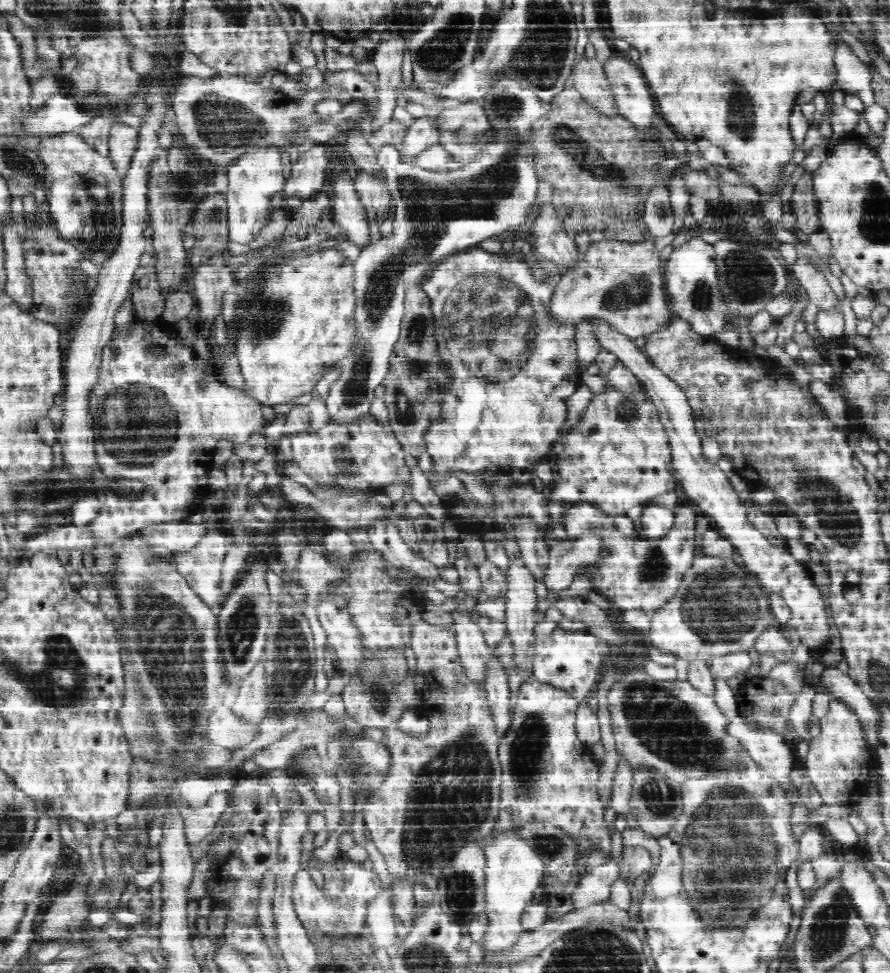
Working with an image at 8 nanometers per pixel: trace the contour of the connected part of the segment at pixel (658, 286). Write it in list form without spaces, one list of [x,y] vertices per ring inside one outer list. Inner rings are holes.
[[[650,234],[650,238],[642,242],[618,244],[620,246],[598,246],[598,242],[592,242],[585,253],[579,253],[578,268],[563,271],[552,296],[555,318],[576,323],[584,318],[600,318],[614,330],[634,339],[666,326],[671,310],[665,294],[661,252],[654,252],[654,236]]]

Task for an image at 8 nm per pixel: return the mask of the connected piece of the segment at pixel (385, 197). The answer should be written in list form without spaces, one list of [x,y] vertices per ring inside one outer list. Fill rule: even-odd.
[[[357,171],[353,177],[353,187],[360,203],[364,206],[369,222],[375,222],[379,225],[384,222],[390,204],[387,185],[382,185],[380,179],[372,177],[366,171]]]

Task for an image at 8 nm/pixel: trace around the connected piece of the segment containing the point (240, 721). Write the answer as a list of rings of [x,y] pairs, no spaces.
[[[222,704],[210,717],[210,741],[228,749],[246,747],[258,736],[259,724],[236,714],[232,706]]]

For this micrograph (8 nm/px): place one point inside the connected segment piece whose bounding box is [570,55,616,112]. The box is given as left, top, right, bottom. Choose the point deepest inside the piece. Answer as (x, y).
(588, 75)

